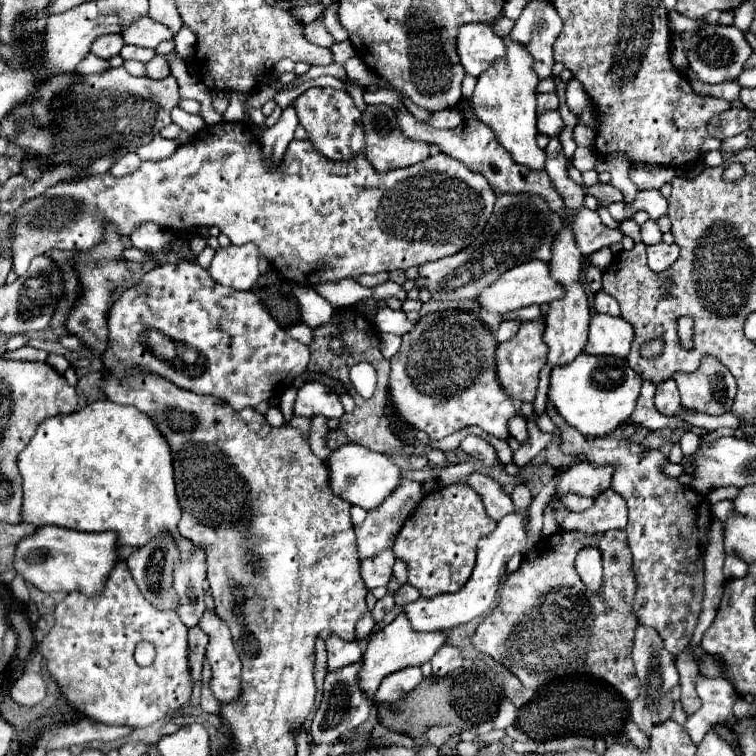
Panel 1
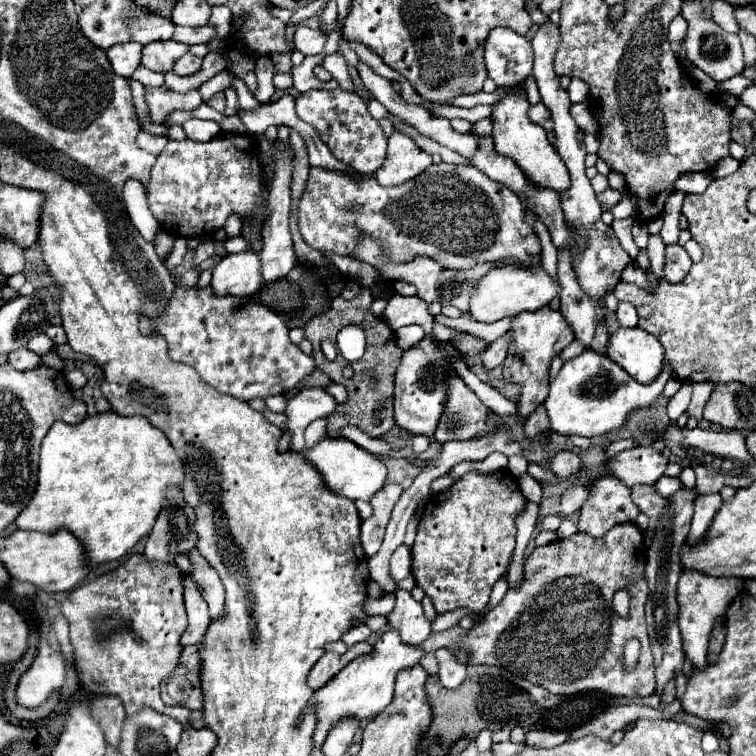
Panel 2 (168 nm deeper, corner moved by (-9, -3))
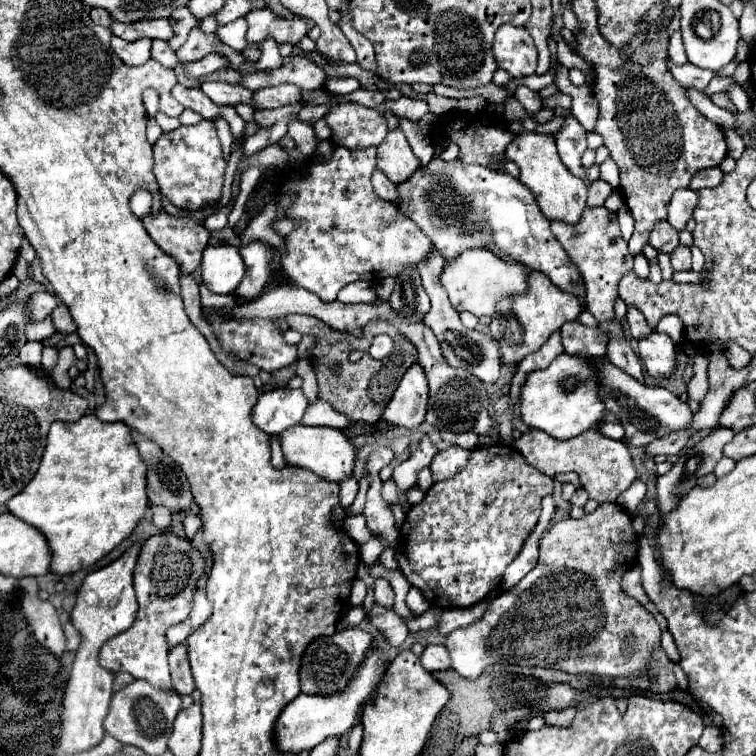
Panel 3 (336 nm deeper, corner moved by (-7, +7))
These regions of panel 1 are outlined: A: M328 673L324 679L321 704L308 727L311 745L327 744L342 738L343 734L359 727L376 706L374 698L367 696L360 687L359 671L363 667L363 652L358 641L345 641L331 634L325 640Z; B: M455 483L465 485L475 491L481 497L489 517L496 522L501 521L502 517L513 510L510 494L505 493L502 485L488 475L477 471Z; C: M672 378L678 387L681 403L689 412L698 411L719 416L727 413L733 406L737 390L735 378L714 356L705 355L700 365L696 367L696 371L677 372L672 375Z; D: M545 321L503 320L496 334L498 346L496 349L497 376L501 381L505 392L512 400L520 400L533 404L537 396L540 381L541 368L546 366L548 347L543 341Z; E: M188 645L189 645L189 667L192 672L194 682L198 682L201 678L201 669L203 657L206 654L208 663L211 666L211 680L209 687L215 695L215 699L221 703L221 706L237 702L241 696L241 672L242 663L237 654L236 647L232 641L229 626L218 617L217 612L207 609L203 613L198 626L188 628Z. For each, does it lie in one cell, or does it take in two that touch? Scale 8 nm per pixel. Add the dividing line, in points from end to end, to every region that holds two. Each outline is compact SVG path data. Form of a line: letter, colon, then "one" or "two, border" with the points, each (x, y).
A: two, border (361, 658), (344, 666), (328, 671)
B: one
C: one
D: two, border (522, 322), (509, 338), (498, 344)
E: two, border (197, 626), (200, 626), (209, 637), (205, 648), (206, 653)

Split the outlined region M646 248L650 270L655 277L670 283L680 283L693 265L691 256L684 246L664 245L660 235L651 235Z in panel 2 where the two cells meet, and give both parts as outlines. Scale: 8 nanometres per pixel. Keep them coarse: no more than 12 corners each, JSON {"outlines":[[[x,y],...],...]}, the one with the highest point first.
{"outlines":[[[651,235],[646,248],[650,270],[665,280],[665,245]],[[665,245],[665,281],[680,283],[693,265],[684,246]]]}

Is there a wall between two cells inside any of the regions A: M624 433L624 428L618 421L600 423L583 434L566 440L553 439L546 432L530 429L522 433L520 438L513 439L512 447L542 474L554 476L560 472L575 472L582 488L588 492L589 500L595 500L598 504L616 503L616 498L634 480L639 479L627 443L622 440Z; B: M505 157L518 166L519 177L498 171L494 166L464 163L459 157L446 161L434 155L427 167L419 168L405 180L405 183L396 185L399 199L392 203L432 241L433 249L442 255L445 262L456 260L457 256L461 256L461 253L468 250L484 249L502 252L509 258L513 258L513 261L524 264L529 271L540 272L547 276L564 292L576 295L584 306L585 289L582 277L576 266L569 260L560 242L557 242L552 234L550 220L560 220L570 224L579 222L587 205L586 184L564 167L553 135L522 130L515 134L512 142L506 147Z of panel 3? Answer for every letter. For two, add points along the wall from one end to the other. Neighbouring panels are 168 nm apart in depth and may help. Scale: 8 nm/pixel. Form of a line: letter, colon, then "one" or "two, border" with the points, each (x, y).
A: two, border (596, 426), (603, 435), (621, 440)
B: two, border (518, 177), (517, 179), (531, 193), (539, 210), (549, 221)

